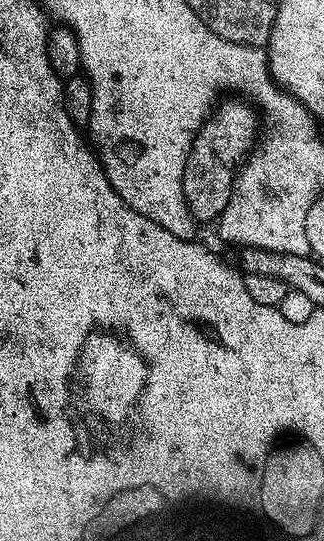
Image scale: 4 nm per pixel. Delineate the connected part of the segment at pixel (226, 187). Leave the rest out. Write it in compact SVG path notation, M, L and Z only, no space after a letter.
M228 96L217 101L212 113L200 126L192 141L182 176L182 188L186 208L197 223L215 223L219 219L226 204L230 204L234 172L239 171L244 165L244 159L251 154L252 147L258 141L258 131L262 126L258 111L247 101L244 103L239 100L244 101L236 96Z

